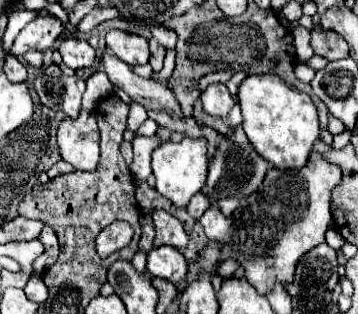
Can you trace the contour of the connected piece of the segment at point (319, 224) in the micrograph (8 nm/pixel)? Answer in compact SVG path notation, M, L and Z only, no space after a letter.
M313 153L303 169L269 169L259 195L253 193L247 197L233 217L227 219L219 209L209 207L199 223L209 239L223 243L223 257L237 259L245 267L245 279L265 295L275 279L281 283L291 281L299 257L325 241L323 235L331 227L331 193L339 181L339 165Z

